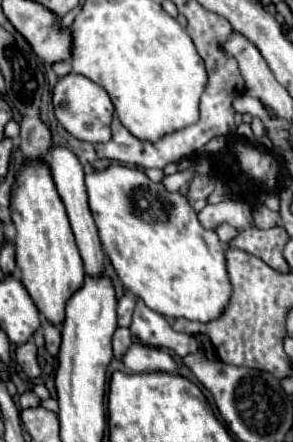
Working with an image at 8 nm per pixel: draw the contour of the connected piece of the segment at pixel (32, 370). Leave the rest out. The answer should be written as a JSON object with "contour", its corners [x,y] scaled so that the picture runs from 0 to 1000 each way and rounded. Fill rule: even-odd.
{"contour":[[[106,771],[58,785],[58,821],[78,830],[78,839],[99,857],[133,857],[140,853],[140,830],[133,830],[119,803],[126,803],[126,785]]]}

